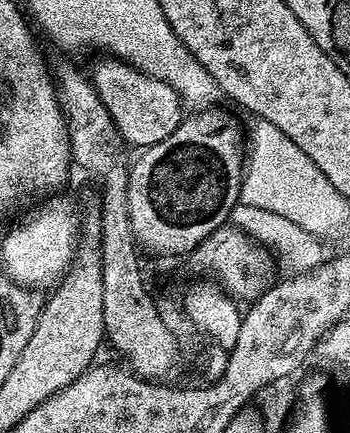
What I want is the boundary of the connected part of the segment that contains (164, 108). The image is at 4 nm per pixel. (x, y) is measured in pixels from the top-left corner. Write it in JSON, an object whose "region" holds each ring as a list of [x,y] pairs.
{"region":[[[112,67],[110,75],[98,75],[92,71],[90,77],[120,136],[129,146],[134,145],[136,149],[153,147],[159,141],[164,141],[166,137],[170,137],[170,134],[174,133],[174,130],[177,129],[184,118],[184,112],[182,112],[184,102],[173,84],[164,83],[160,79],[144,75],[136,68],[132,73],[122,73],[122,71]]]}

